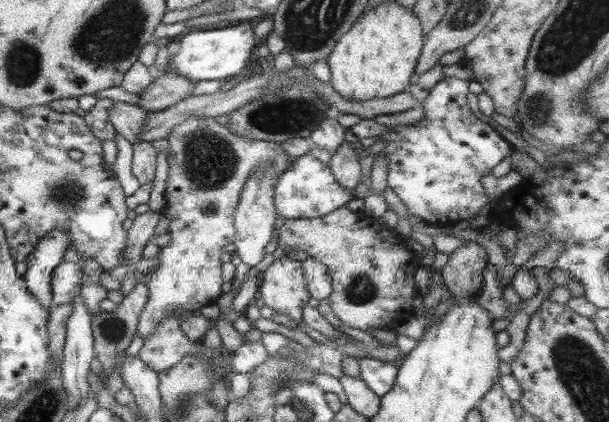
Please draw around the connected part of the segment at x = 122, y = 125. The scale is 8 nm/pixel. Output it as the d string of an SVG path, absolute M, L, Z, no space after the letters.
M114 102L110 108L110 121L117 132L134 145L140 142L138 134L144 127L149 111L144 111L139 105L127 104L126 102Z

